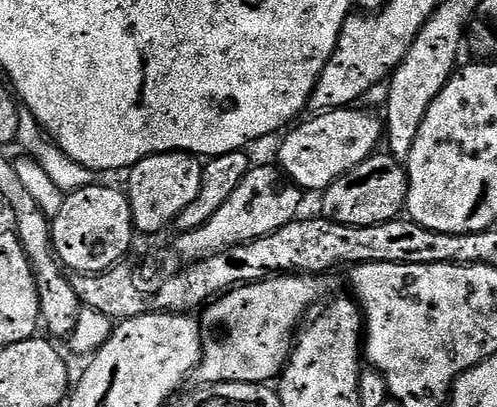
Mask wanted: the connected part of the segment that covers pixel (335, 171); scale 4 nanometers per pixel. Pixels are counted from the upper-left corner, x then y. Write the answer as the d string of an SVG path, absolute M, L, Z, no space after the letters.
M346 107L318 112L313 115L317 117L311 118L310 121L302 120L300 124L290 128L284 134L284 137L286 136L285 142L282 143L276 160L279 162L280 168L284 169L285 174L288 175L289 180L296 183L301 190L318 189L318 191L324 191L330 189L339 178L345 177L352 169L359 167L359 163L363 163L368 157L374 156L378 152L379 146L377 144L380 141L382 144L383 141L382 118L380 121L375 114L364 113L363 110L357 108L361 107Z

